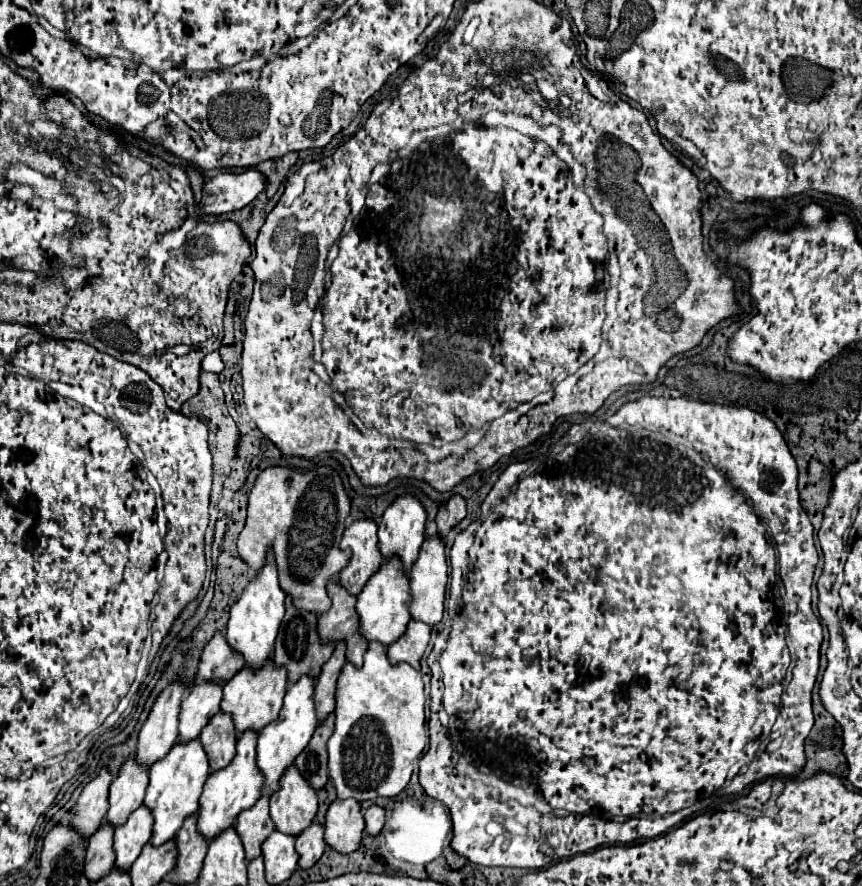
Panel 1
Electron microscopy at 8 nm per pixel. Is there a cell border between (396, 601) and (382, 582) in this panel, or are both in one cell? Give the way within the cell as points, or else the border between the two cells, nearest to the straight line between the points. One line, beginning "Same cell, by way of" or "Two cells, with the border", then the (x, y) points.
Same cell, by way of (391, 592)

